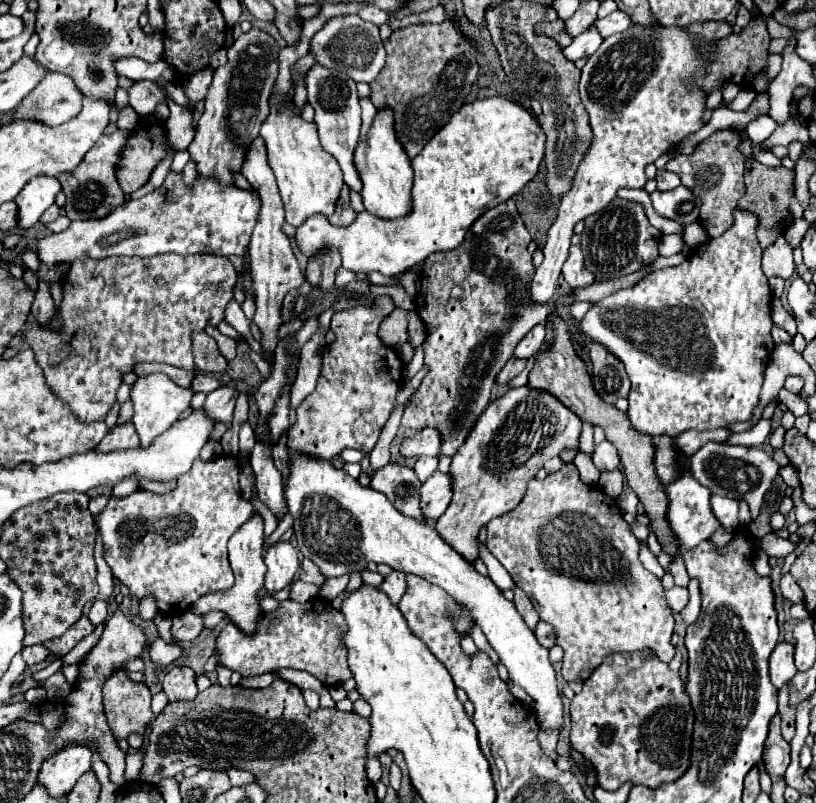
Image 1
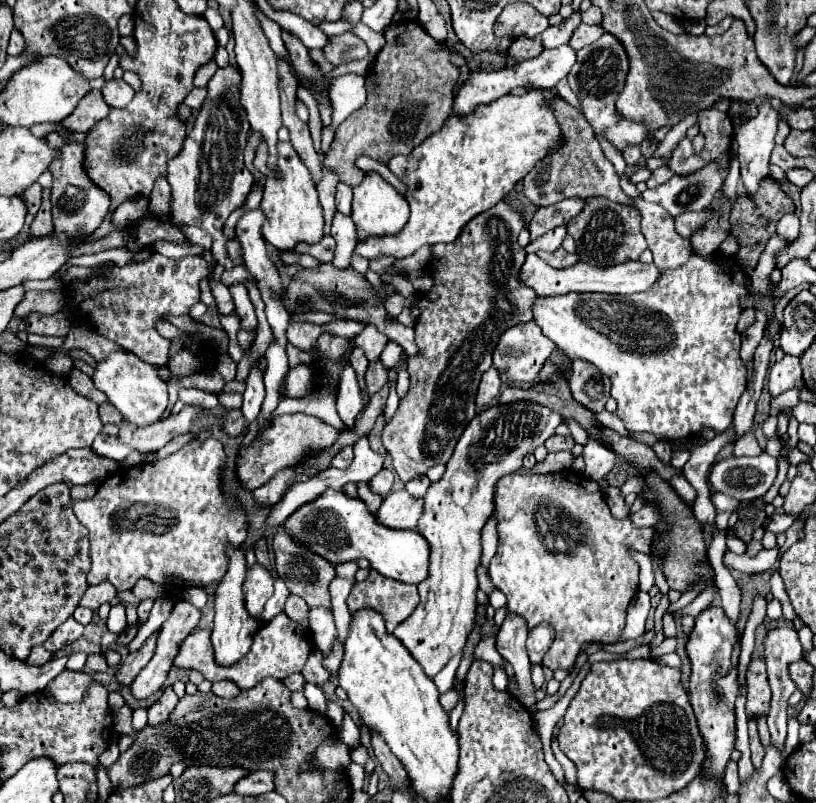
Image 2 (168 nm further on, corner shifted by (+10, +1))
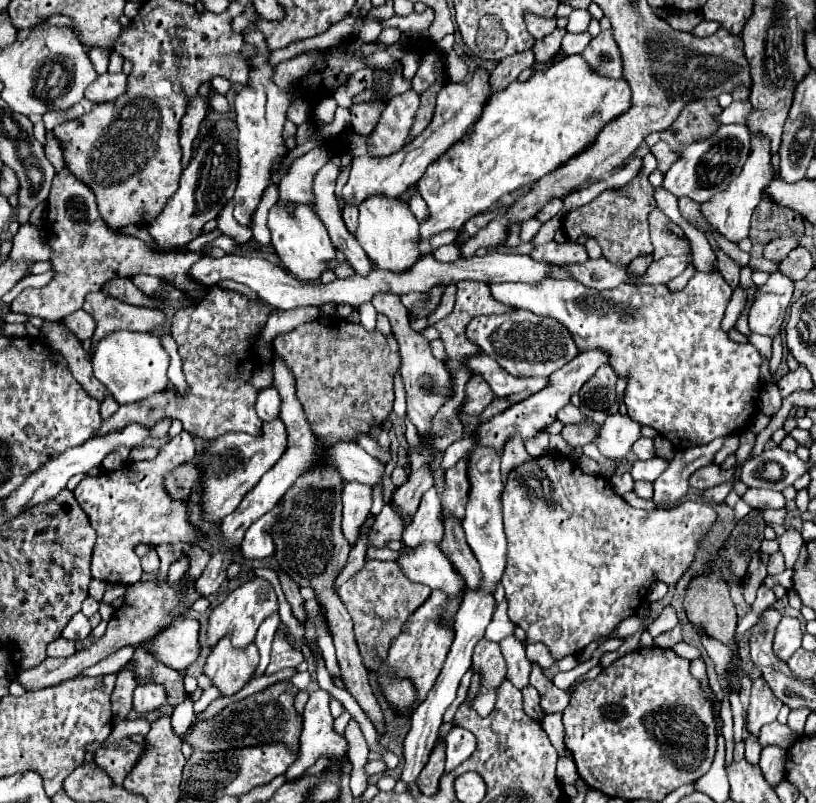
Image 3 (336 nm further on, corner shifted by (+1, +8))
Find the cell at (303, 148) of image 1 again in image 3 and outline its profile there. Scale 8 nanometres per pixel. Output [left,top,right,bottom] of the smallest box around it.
[268,203,334,281]

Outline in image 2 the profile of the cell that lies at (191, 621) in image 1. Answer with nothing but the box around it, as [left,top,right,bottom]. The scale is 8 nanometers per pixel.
[115,632,157,686]

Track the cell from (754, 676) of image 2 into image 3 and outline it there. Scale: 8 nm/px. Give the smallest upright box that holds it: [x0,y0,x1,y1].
[746,677,782,735]

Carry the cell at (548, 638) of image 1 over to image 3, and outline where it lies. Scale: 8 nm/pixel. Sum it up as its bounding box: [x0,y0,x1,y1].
[526,643,554,669]

